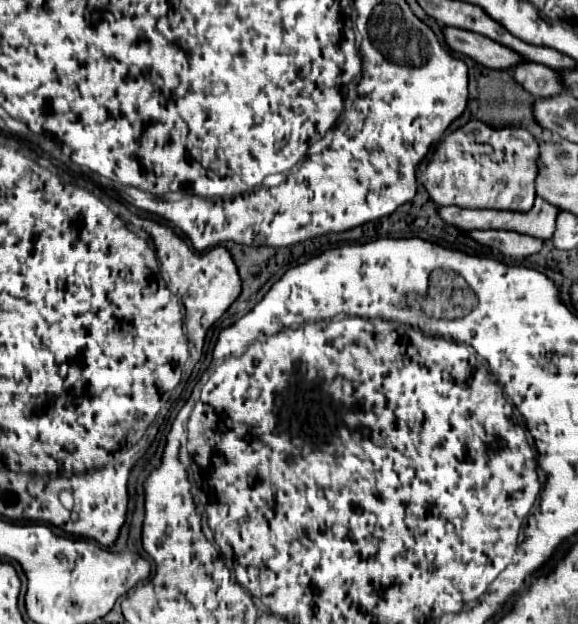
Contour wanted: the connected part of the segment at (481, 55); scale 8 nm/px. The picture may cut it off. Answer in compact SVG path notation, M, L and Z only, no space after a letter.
M444 28L444 38L446 38L446 44L454 52L466 54L486 68L510 70L516 64L526 62L520 54L514 54L514 50L510 50L482 34L474 34L474 32L460 30L460 28Z

